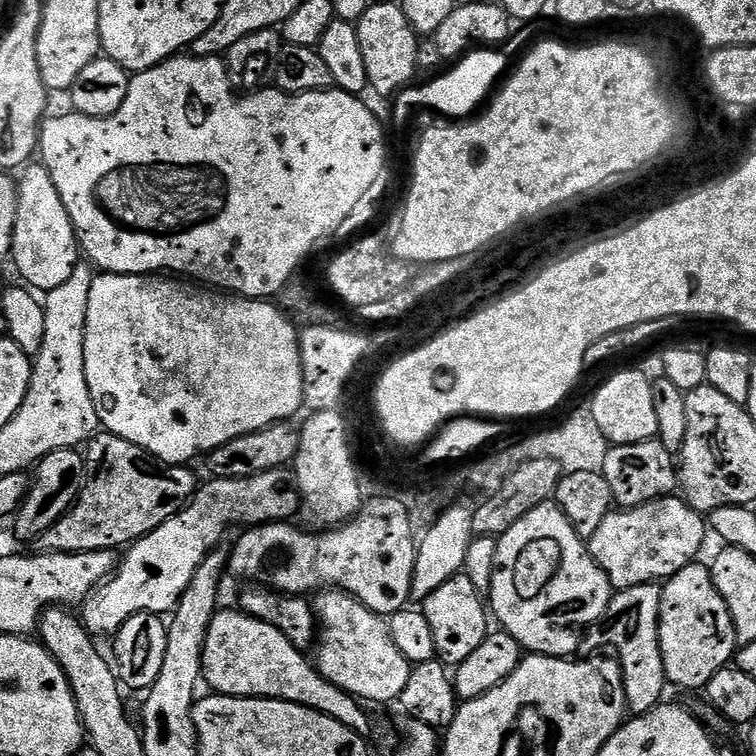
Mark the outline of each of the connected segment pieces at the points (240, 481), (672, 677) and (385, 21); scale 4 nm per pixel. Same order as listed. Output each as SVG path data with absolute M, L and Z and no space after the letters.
M287 471L262 472L236 479L214 478L211 481L210 484L201 483L195 496L179 512L131 545L123 553L125 556L111 579L88 595L82 605L82 623L93 637L111 637L139 612L171 613L190 586L200 563L224 540L228 528L235 524L259 526L284 522L296 512L298 493Z
M700 562L687 564L668 577L660 594L660 649L669 685L707 689L718 670L729 667L738 651L732 615L712 581L711 571Z
M372 3L366 10L366 14L362 14L362 18L355 21L355 25L358 30L358 42L362 46L362 58L366 62L366 78L368 79L369 89L373 93L376 91L380 96L390 95L389 97L391 97L393 94L409 87L413 83L412 76L415 77L417 75L416 59L418 58L420 40L415 30L410 26L406 14L400 9L399 3Z

